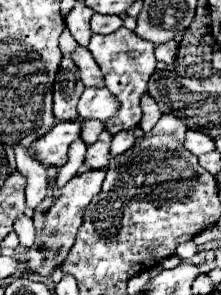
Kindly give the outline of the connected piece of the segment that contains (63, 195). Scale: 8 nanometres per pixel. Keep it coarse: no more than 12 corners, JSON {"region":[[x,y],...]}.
{"region":[[106,170],[52,186],[34,208],[36,240],[20,258],[50,276],[64,264]]}

